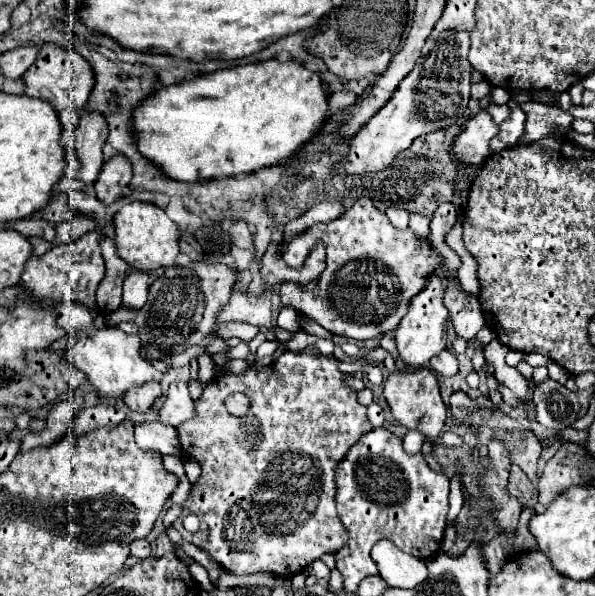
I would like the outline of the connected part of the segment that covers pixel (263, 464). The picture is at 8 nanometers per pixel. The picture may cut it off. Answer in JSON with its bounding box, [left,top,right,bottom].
[173,346,371,576]

